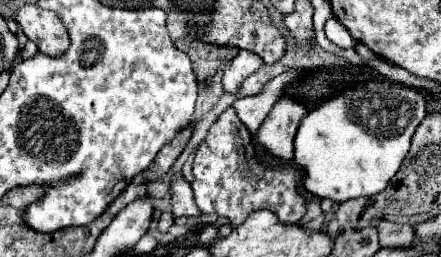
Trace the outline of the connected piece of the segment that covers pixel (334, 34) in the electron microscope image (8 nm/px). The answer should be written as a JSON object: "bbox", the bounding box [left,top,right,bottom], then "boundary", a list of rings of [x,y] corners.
{"bbox":[324,17,354,49],"boundary":[[[332,17],[332,19],[326,21],[324,31],[326,31],[326,37],[328,37],[334,45],[338,45],[338,47],[342,47],[342,49],[354,47],[354,37],[348,33],[348,29],[346,29],[340,21],[336,21],[336,17]]]}

